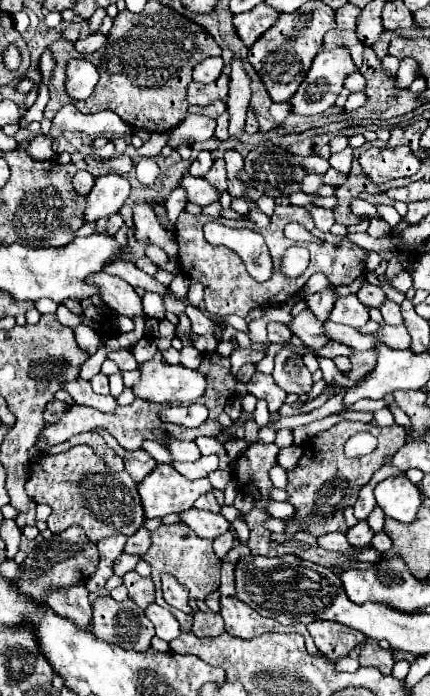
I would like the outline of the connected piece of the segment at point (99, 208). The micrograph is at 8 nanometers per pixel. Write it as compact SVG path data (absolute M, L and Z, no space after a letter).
M108 173L96 179L92 191L88 193L86 209L84 209L84 223L94 223L102 217L110 217L118 213L130 193L130 183L116 173Z

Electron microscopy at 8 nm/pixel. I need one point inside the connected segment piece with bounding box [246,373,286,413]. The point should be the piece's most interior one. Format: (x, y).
(263, 387)

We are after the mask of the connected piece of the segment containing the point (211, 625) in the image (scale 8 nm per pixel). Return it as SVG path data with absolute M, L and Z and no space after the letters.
M196 611L192 613L194 625L192 625L192 633L196 637L216 637L220 633L224 633L224 623L220 613L212 613L212 611Z

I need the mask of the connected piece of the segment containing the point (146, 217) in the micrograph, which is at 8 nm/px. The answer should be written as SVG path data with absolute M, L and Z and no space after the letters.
M146 203L134 205L132 213L134 213L134 237L142 243L152 243L152 245L164 249L166 255L176 261L178 259L178 243L174 239L174 233L164 231L160 227L152 207Z

